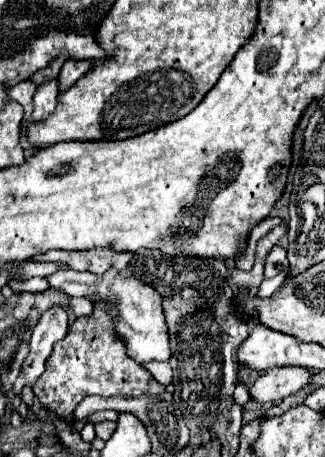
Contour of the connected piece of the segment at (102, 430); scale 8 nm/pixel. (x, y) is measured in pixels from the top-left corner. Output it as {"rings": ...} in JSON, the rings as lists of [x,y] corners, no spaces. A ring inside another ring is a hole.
{"rings":[[[109,420],[95,422],[95,432],[101,440],[107,440],[107,438],[111,438],[111,432],[115,432],[115,422],[109,422]]]}

